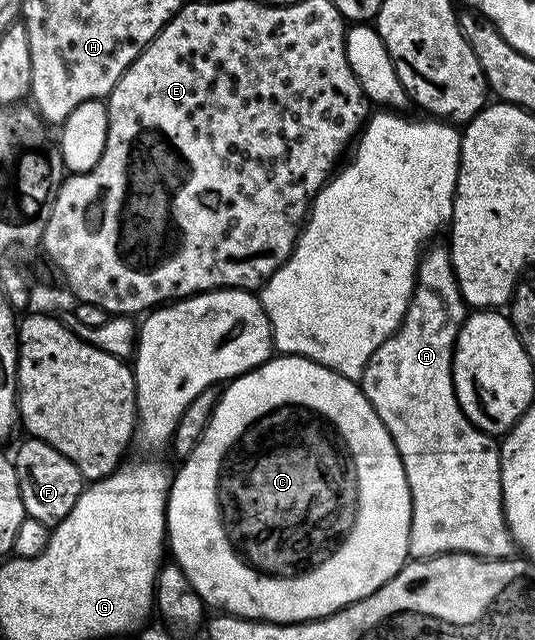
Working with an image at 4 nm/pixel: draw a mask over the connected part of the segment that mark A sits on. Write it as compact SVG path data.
M446 247L426 251L419 262L415 291L411 293L407 314L401 326L372 351L371 361L363 367L361 387L373 406L377 418L389 430L393 446L401 458L411 495L412 557L429 560L449 552L464 552L489 560L501 560L516 551L515 538L503 513L500 445L492 437L469 422L461 410L453 382L453 358L459 331L467 321L469 309L457 286L451 254Z

